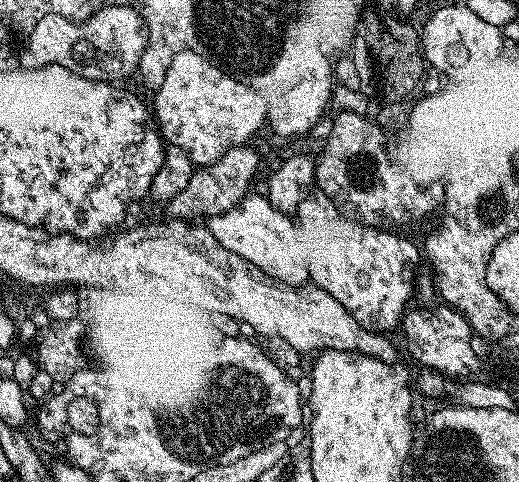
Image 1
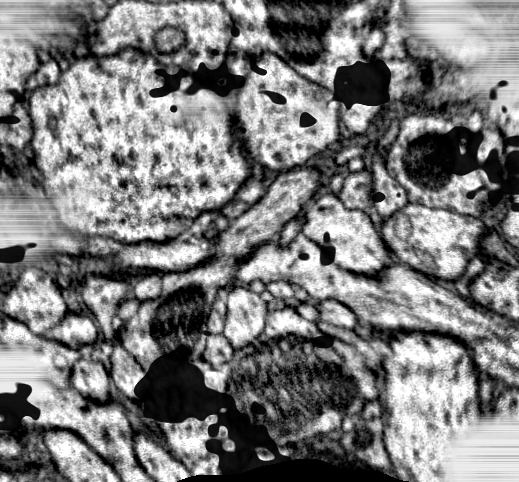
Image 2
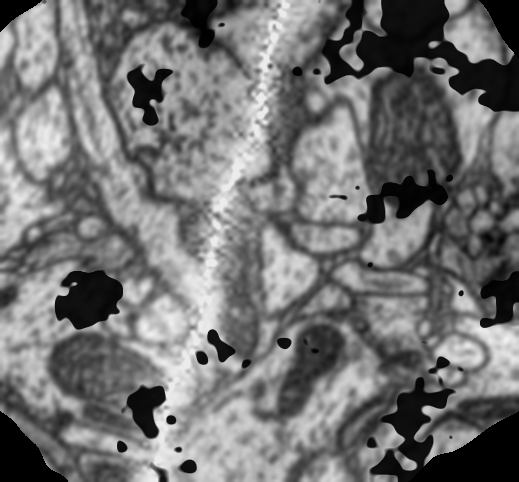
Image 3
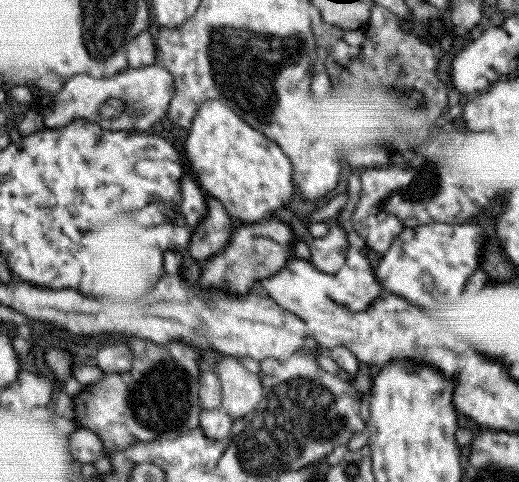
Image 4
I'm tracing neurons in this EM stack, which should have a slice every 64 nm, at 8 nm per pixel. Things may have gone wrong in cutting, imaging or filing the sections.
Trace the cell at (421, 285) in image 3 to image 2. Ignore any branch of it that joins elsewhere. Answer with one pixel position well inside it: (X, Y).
(356, 195)

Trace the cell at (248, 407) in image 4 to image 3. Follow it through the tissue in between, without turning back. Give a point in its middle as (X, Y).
(160, 319)

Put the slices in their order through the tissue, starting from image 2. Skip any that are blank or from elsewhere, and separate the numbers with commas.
2, 4, 1, 3

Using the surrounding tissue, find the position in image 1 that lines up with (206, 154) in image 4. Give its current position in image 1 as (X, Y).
(174, 107)

